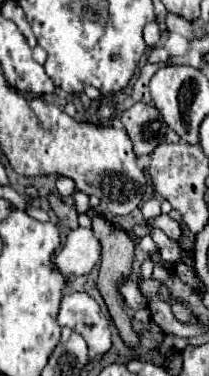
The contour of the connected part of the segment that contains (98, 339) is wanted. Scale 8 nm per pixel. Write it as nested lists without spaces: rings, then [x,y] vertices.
[[[66,294],[60,304],[58,324],[68,326],[78,332],[88,344],[88,356],[94,360],[96,356],[106,354],[112,348],[112,336],[108,332],[108,322],[100,312],[100,306],[88,294]]]

